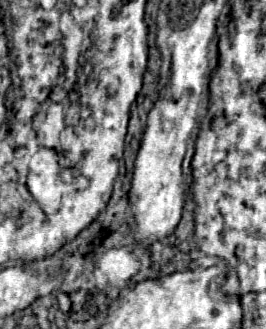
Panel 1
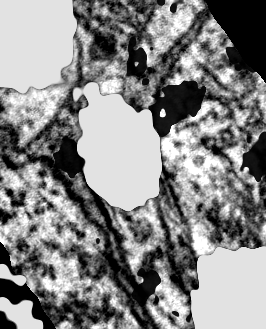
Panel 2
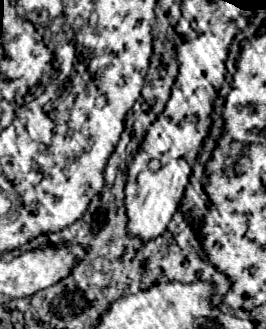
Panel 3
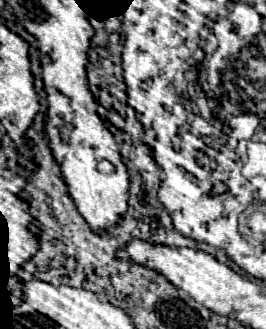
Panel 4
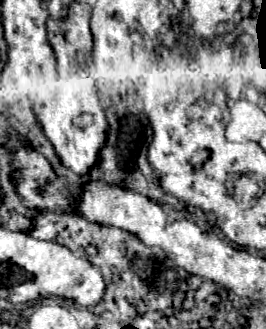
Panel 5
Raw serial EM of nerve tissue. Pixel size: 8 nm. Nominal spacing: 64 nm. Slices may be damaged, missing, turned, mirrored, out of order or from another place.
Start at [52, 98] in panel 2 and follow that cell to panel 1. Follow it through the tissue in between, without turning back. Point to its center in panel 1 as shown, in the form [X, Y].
[149, 314]

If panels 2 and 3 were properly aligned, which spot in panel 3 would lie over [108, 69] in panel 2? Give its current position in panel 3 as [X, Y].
[81, 285]

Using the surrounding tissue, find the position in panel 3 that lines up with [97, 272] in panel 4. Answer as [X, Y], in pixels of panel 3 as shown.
[154, 266]

